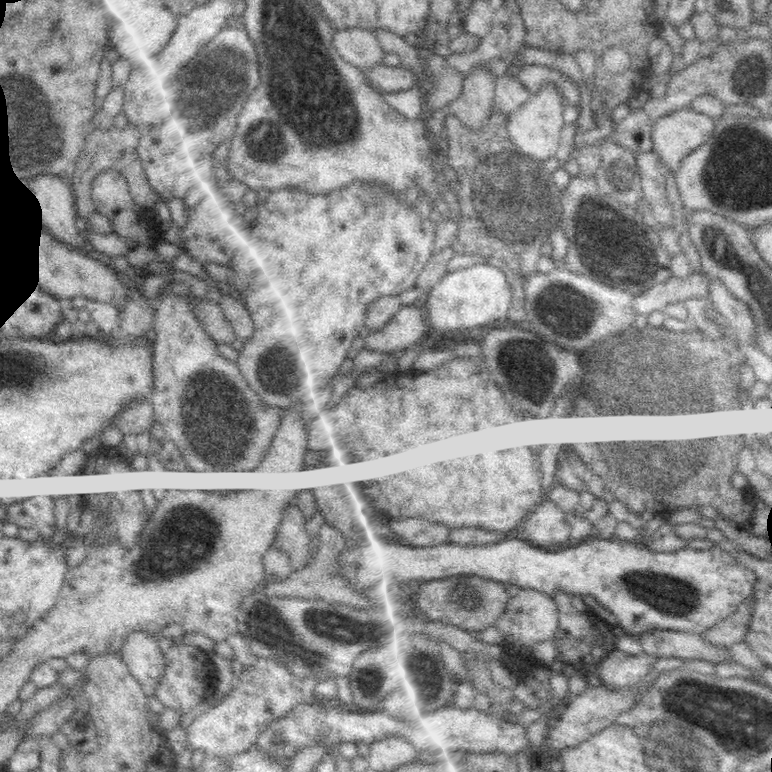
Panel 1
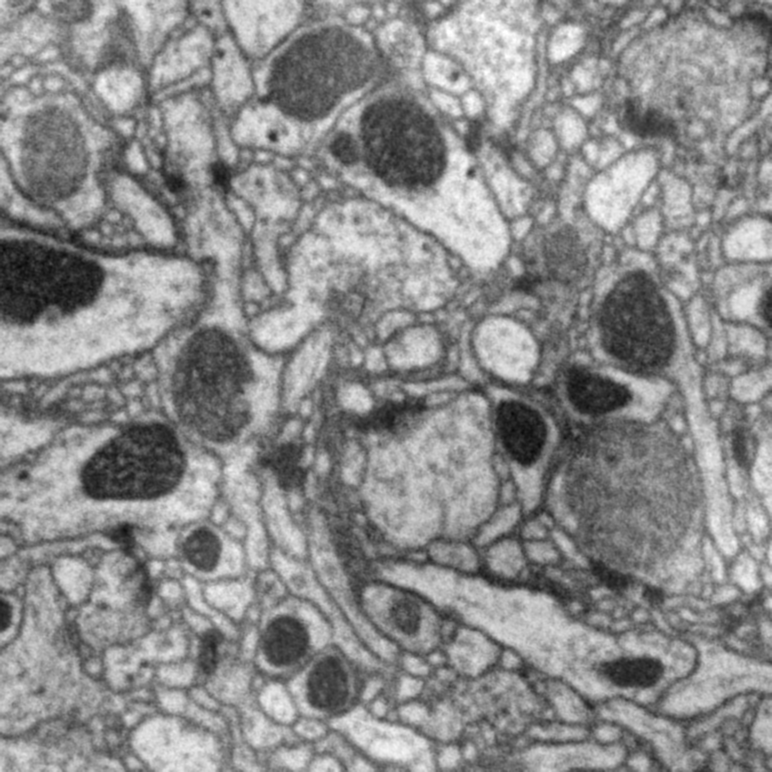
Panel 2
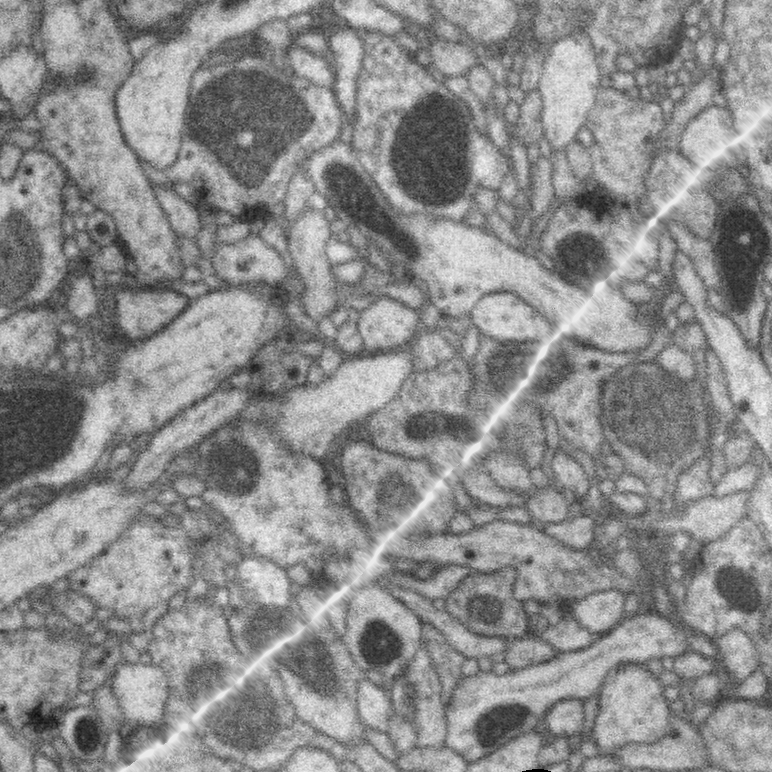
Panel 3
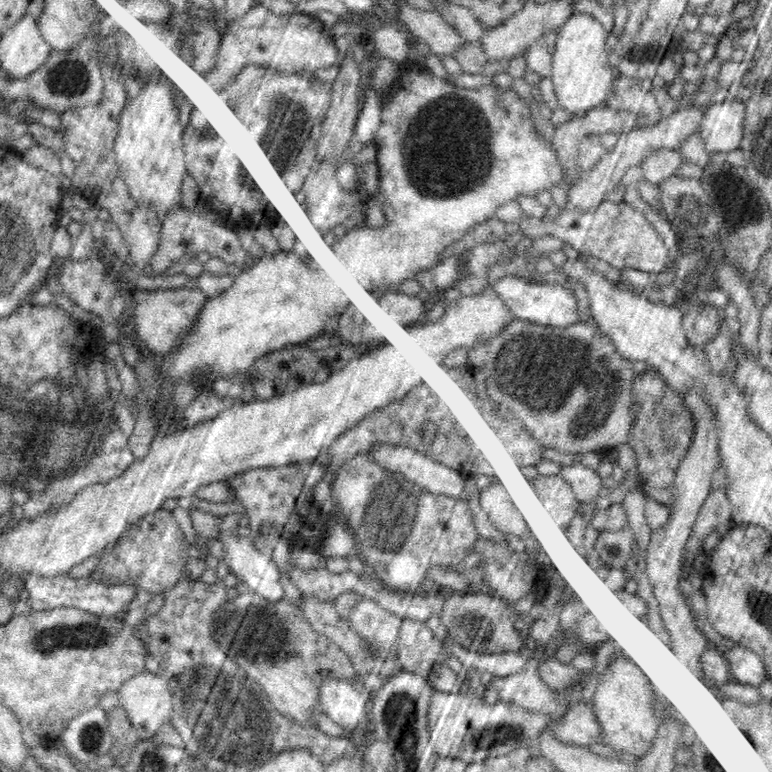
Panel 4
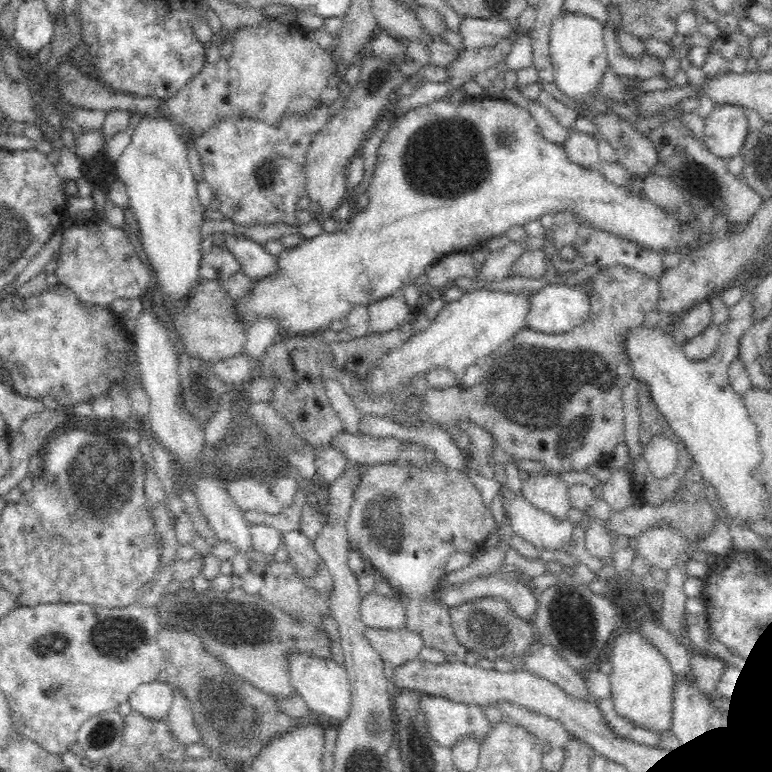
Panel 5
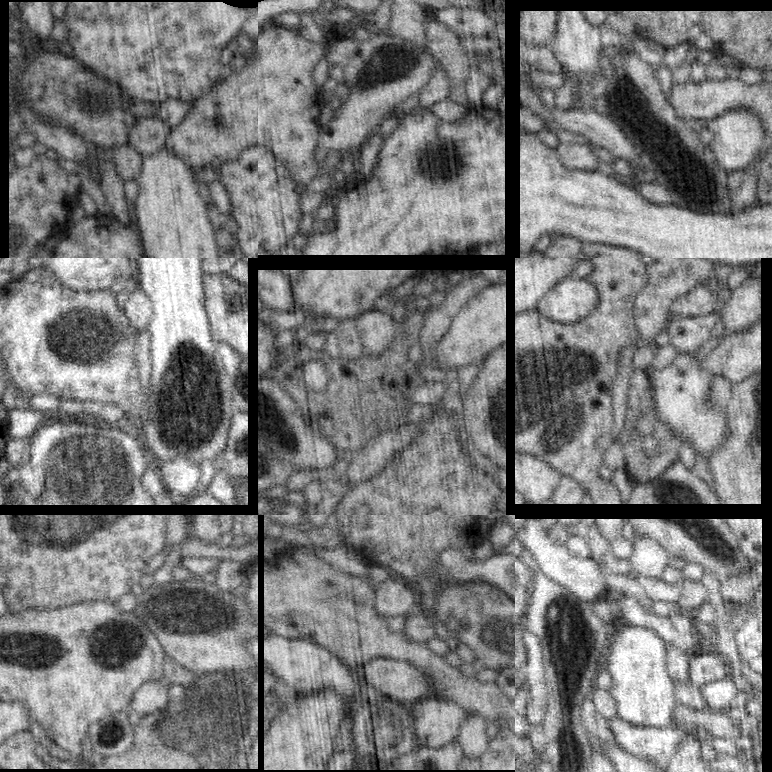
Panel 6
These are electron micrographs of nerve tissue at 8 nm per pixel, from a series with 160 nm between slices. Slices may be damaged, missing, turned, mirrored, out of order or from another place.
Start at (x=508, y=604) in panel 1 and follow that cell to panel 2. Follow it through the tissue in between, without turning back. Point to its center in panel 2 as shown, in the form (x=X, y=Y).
(x=470, y=652)

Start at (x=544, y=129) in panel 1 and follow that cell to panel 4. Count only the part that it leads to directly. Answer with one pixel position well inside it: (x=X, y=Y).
(x=581, y=76)

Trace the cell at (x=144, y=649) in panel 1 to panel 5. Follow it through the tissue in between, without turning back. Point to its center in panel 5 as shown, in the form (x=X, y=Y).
(x=154, y=700)

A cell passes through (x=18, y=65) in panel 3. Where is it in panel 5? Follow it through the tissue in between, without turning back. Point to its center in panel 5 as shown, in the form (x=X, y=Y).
(x=34, y=29)

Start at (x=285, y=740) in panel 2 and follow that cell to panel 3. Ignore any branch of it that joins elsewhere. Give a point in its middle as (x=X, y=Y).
(x=318, y=673)

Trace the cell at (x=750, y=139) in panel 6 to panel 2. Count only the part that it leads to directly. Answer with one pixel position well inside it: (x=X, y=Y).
(x=756, y=238)

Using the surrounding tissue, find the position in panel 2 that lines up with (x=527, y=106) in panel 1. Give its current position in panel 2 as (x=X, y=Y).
(x=603, y=176)

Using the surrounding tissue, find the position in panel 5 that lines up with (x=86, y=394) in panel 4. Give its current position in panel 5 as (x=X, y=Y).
(x=92, y=389)

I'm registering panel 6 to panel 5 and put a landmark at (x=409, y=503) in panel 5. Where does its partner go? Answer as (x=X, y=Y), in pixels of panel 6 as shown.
(x=399, y=514)

